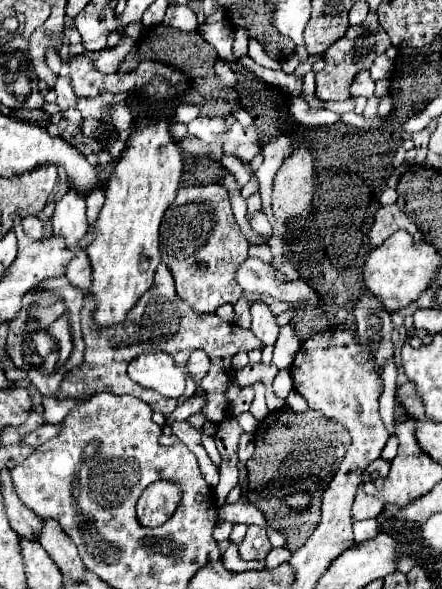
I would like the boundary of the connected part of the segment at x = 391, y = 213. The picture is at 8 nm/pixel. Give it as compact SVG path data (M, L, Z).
M397 204L391 206L381 206L375 214L375 222L369 234L369 242L373 248L381 246L393 232L397 230L405 230L409 234L417 234L419 228L415 226L415 222L411 218L407 218L407 214L403 210L399 210Z

